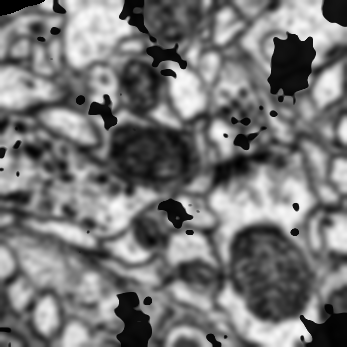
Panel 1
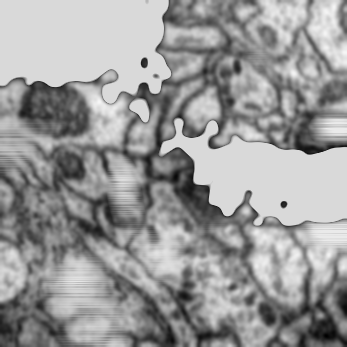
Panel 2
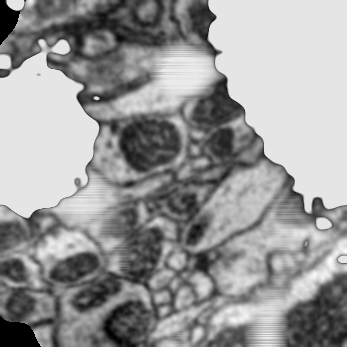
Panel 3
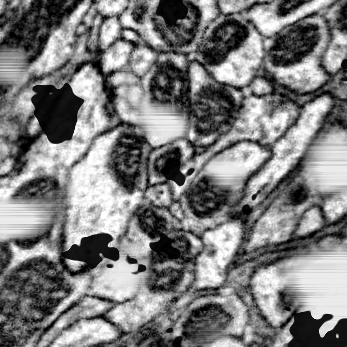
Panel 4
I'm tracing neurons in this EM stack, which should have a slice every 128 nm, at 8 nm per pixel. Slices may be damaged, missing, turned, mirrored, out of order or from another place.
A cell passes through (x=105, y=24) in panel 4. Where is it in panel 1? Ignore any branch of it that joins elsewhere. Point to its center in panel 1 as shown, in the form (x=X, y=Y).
(x=233, y=94)

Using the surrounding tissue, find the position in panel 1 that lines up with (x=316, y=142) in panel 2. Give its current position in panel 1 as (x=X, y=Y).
(x=170, y=27)

